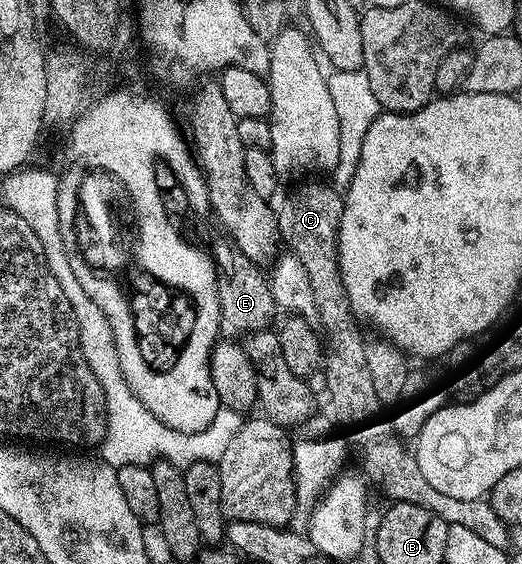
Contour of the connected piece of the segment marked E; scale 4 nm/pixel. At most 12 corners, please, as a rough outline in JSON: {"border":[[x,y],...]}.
{"border":[[229,237],[208,252],[221,334],[271,326],[276,304],[259,264]]}

